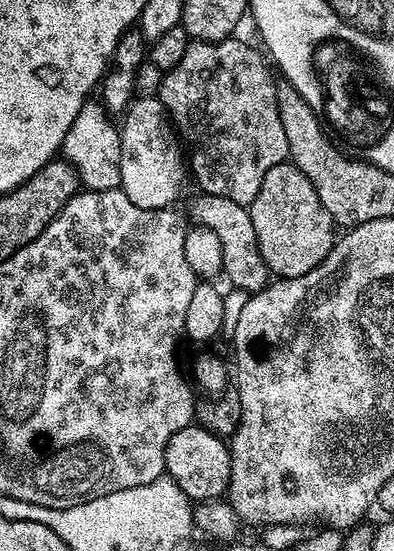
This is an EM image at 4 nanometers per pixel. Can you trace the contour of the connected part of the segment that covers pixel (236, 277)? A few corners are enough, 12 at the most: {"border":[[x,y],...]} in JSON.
{"border":[[197,194],[193,224],[222,241],[229,284],[255,293],[270,272],[247,207]]}

